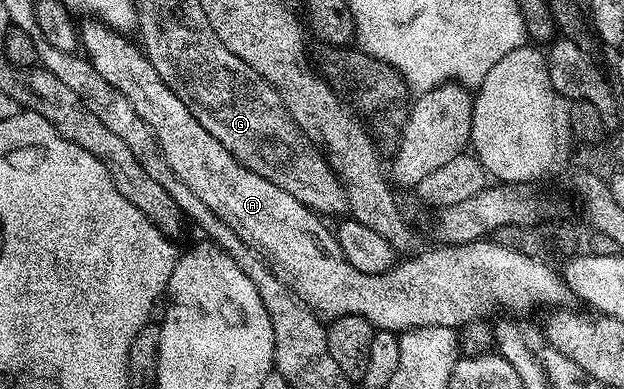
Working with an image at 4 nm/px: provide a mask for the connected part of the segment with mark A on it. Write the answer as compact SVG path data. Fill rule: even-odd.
M86 17L83 20L80 23L80 47L85 58L93 63L96 73L100 73L100 77L104 77L104 81L108 81L112 89L119 91L132 105L132 109L150 126L172 173L176 173L176 177L180 177L180 181L184 181L184 185L188 185L188 189L192 189L192 193L196 193L196 197L200 197L200 201L204 201L204 205L208 205L208 209L212 209L216 217L225 221L228 229L232 229L232 233L236 233L240 241L254 248L276 273L276 277L280 277L280 281L284 281L292 289L294 296L319 316L332 320L345 315L359 315L377 330L395 333L421 327L457 329L468 321L479 318L478 287L484 294L491 295L496 302L503 303L506 307L534 307L538 301L546 303L553 295L563 294L563 284L555 271L553 273L546 264L549 262L532 255L516 253L512 249L504 249L493 241L460 243L438 251L426 251L415 259L406 259L403 263L401 260L379 275L360 273L360 269L356 269L356 265L352 265L342 255L338 236L331 228L329 231L322 224L325 223L323 216L296 201L292 193L284 193L280 185L272 185L272 181L260 177L260 173L252 173L252 169L240 165L240 161L236 161L236 157L228 153L228 149L224 149L224 145L220 145L220 141L216 141L216 137L212 137L212 133L208 133L208 129L204 129L204 125L196 121L196 117L192 117L188 105L184 105L184 101L180 101L180 97L176 97L176 93L168 89L168 85L164 85L160 73L152 69L152 61L146 59L146 52L133 38L130 40L123 32L115 31L97 17Z

